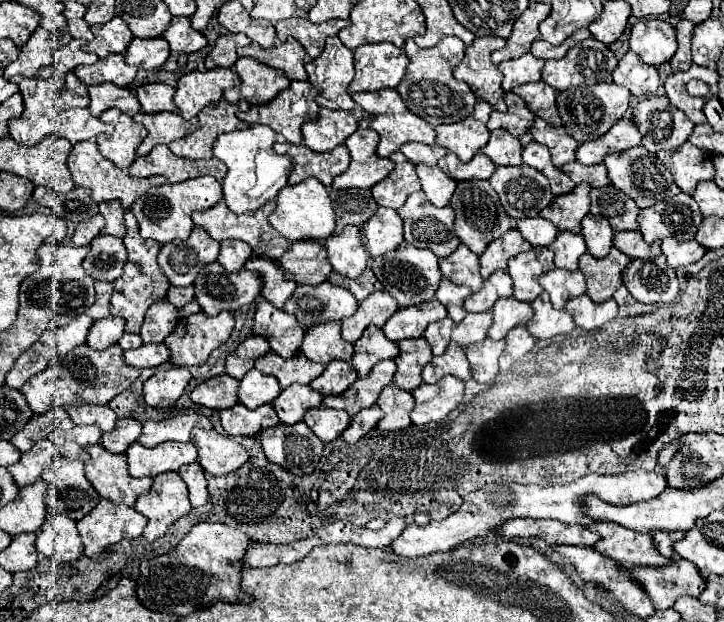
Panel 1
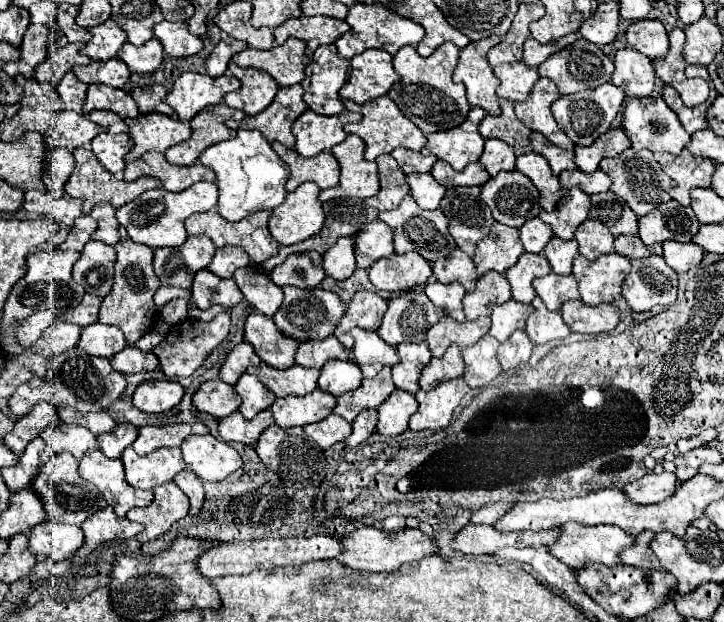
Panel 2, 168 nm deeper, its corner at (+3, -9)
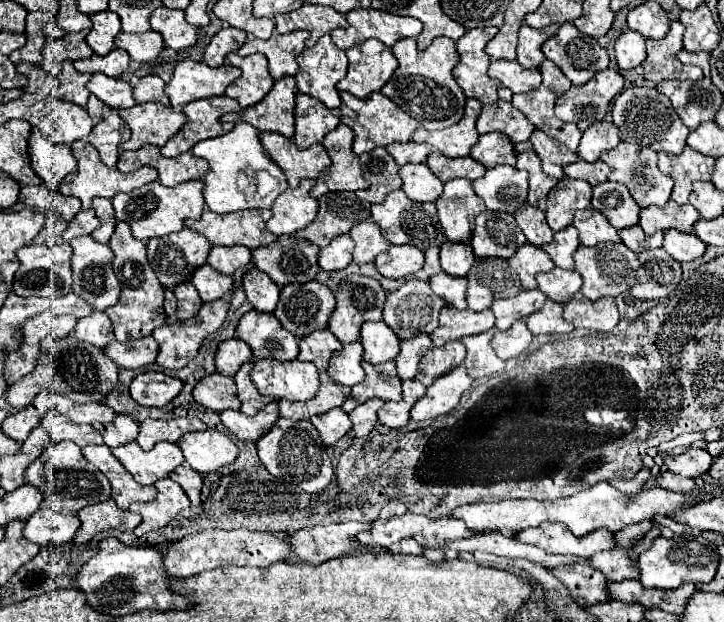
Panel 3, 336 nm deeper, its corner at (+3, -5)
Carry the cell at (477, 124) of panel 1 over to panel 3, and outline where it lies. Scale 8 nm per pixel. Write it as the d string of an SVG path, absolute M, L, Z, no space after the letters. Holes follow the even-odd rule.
M467 100L465 114L463 118L443 130L423 130L419 128L413 134L413 142L427 142L435 146L439 152L443 152L447 158L459 158L459 156L469 156L471 148L477 144L479 132L475 128L475 120L481 112L483 104L479 100Z

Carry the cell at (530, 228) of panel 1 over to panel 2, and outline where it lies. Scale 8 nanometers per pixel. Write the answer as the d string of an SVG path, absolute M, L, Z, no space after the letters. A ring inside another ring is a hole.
M541 218L527 220L519 230L521 230L521 242L525 250L533 254L539 254L545 248L545 244L553 238L553 230L549 228L549 224L541 222Z

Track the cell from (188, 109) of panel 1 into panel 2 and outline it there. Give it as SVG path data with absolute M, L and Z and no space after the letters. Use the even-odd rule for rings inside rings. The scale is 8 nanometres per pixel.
M183 72L171 92L165 96L165 102L177 112L177 116L189 122L197 112L201 112L209 104L219 104L225 94L239 90L239 80L233 74L223 74L219 78L211 78L207 74Z

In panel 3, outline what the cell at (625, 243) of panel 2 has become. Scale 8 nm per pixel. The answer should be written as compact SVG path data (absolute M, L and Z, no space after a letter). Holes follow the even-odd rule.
M633 226L633 228L625 228L625 230L619 230L619 236L621 236L621 242L633 250L635 254L641 254L643 250L651 248L649 246L649 236L639 228L639 226Z

